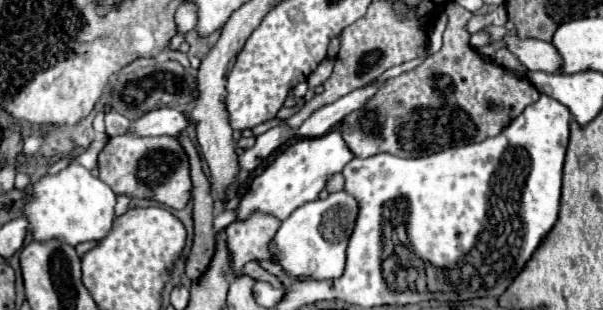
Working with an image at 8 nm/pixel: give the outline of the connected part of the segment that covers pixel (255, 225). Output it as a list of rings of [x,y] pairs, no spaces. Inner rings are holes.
[[[251,216],[251,220],[233,222],[227,226],[225,244],[229,250],[229,264],[233,278],[241,276],[243,266],[251,260],[271,260],[271,252],[267,252],[267,244],[273,240],[281,222],[273,216]]]

